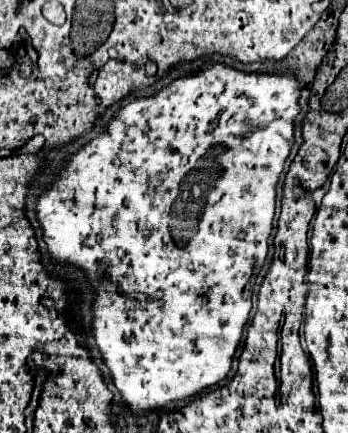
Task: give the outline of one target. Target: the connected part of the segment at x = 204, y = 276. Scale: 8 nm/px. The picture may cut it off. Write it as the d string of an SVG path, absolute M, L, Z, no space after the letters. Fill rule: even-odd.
M220 62L206 64L194 74L178 76L168 86L160 88L154 96L136 98L128 106L120 108L106 124L106 130L98 132L94 140L74 152L70 160L60 166L58 174L54 174L52 184L38 196L36 216L42 226L44 238L52 242L46 244L52 262L56 266L70 264L80 268L88 282L96 288L96 296L92 300L92 334L100 348L102 360L108 366L112 380L116 382L116 388L120 390L122 400L132 414L142 416L168 404L188 400L228 376L232 358L252 310L252 302L244 294L244 288L248 286L250 276L256 270L256 262L264 262L264 258L268 256L276 184L294 144L294 120L300 110L300 82L290 68L282 72L244 72ZM98 264L104 266L104 274L98 272Z

